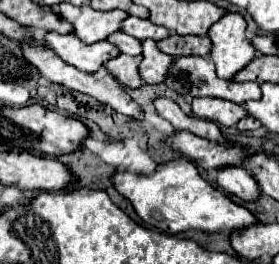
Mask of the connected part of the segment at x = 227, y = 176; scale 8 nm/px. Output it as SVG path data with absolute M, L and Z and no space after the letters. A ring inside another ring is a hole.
M222 168L216 176L218 184L228 190L230 194L236 194L240 200L256 202L260 198L260 186L252 174L248 174L244 168Z

